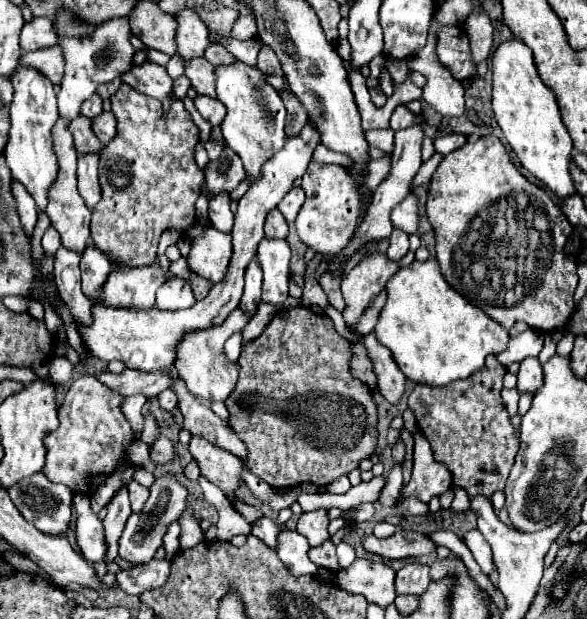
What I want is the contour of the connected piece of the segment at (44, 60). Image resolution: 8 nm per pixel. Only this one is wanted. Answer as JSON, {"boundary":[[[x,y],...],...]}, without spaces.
{"boundary":[[[59,45],[43,51],[33,51],[33,53],[23,53],[19,67],[35,67],[37,71],[43,71],[47,79],[51,79],[53,85],[59,85],[63,79],[63,55]]]}

